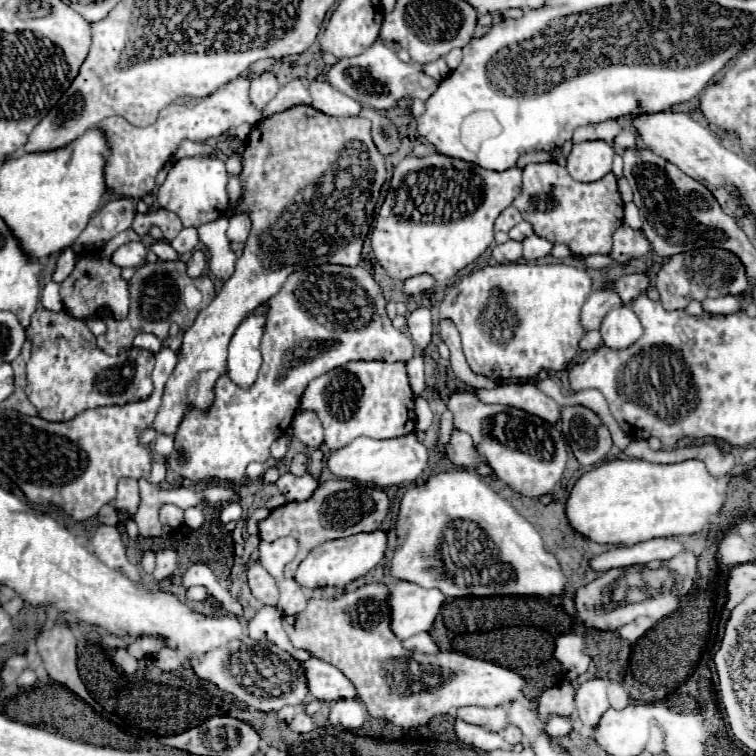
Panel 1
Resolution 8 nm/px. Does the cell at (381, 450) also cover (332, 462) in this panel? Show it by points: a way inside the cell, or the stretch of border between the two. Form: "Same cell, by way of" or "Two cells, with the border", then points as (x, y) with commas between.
Same cell, by way of (358, 465)

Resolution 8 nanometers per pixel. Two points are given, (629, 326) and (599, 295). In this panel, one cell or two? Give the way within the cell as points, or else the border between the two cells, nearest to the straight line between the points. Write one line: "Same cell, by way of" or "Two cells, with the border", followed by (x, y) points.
Two cells, with the border (599, 330), (601, 323), (603, 322), (603, 319), (607, 316), (607, 313), (609, 313), (611, 309), (615, 309), (615, 307), (620, 307), (622, 304)

